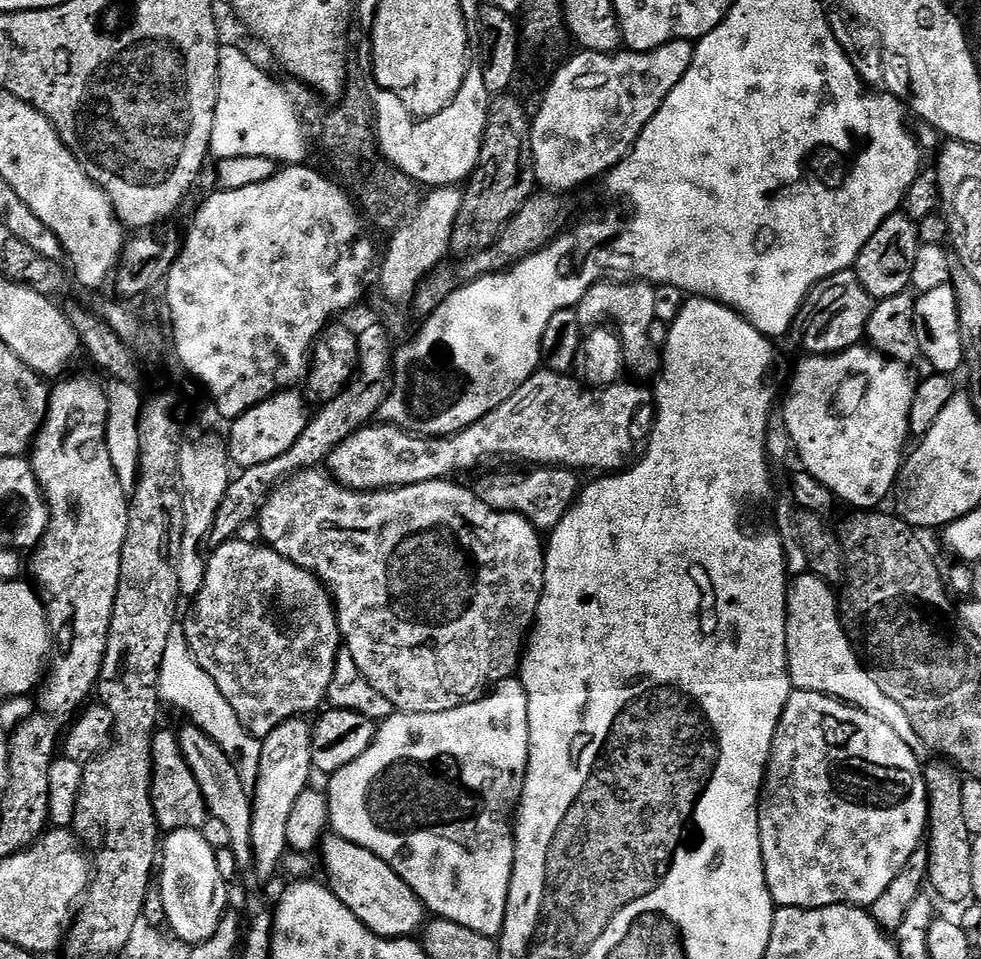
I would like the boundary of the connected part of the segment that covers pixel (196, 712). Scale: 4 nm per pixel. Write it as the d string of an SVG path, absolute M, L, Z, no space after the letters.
M174 624L167 636L157 693L165 705L168 703L184 710L191 717L190 720L194 726L217 743L229 757L233 758L243 788L247 792L253 791L256 787L257 774L261 764L262 742L246 733L232 710L232 706L220 694L214 680L197 664L191 648L187 644L183 625Z

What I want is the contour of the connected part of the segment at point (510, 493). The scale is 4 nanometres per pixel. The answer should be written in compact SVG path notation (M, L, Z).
M540 466L529 472L532 472L529 476L512 481L502 476L490 476L474 484L474 491L477 498L486 502L486 506L499 512L517 512L541 533L548 534L576 503L582 480L576 477L579 475L575 471L555 466Z

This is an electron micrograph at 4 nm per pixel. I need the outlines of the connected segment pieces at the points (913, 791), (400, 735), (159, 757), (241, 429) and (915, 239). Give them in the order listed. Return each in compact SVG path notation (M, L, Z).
M793 691L776 727L758 809L758 834L762 846L764 883L768 886L768 892L776 908L825 908L835 904L851 904L867 909L877 902L886 888L894 882L894 878L897 878L910 856L922 845L928 827L928 794L924 785L922 764L916 761L908 742L880 717L864 712L860 708L852 707L834 697L823 696L821 693Z
M509 678L495 685L479 700L446 710L442 714L414 714L413 712L396 712L388 716L376 729L372 745L350 766L331 773L326 789L328 819L335 835L357 844L374 853L382 862L386 862L394 872L404 879L406 886L433 917L456 922L466 930L472 930L489 938L499 937L504 931L504 915L508 905L510 878L514 866L514 806L520 803L520 793L524 791L524 779L528 773L528 699L519 679Z
M157 731L152 737L152 805L156 815L156 823L165 833L186 830L187 828L203 829L203 825L210 820L210 813L203 792L191 772L191 768L184 760L180 749L180 741L177 733Z
M285 390L263 400L258 406L246 410L237 420L231 421L232 433L226 439L228 455L237 469L258 466L286 454L294 442L304 433L310 419L310 412L304 409L304 400L299 391Z
M897 214L886 218L886 222L882 222L882 226L874 230L870 242L862 246L854 271L860 279L860 285L868 291L873 301L879 302L894 294L909 291L914 274L914 258L918 258L918 250L922 243L922 237L916 228L919 228L917 221L903 214Z

